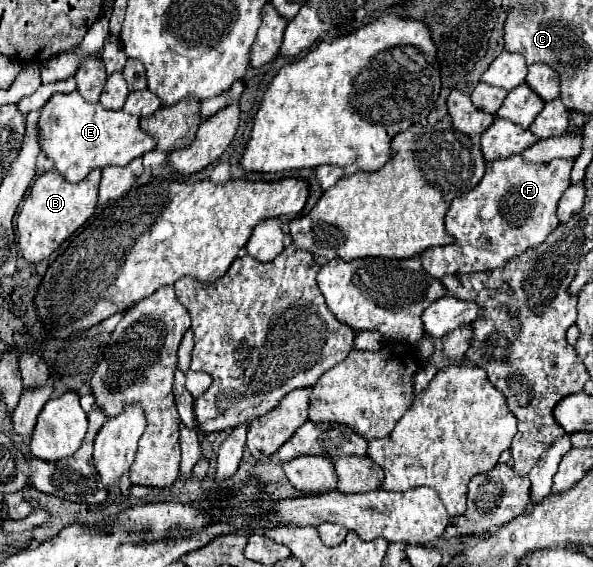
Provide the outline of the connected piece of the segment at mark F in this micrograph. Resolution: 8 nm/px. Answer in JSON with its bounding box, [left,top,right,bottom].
[420,155,574,279]

